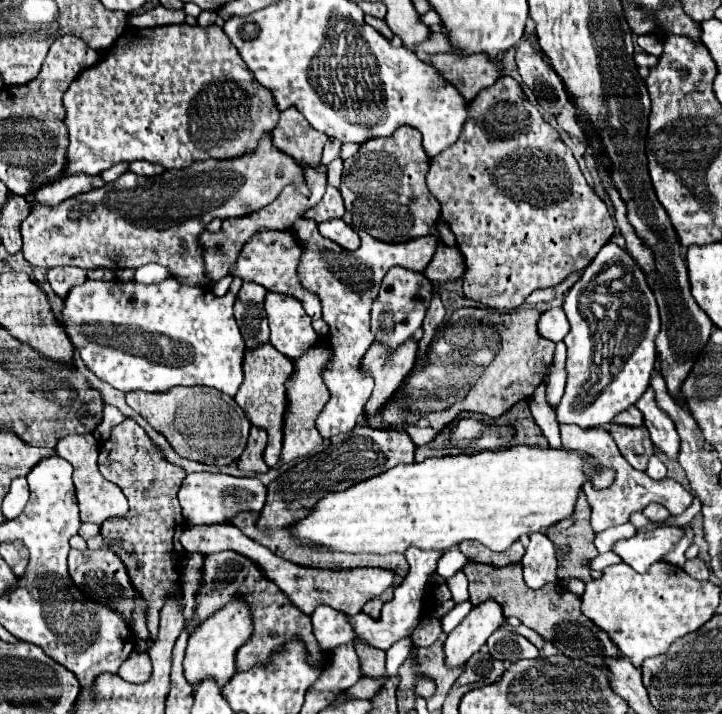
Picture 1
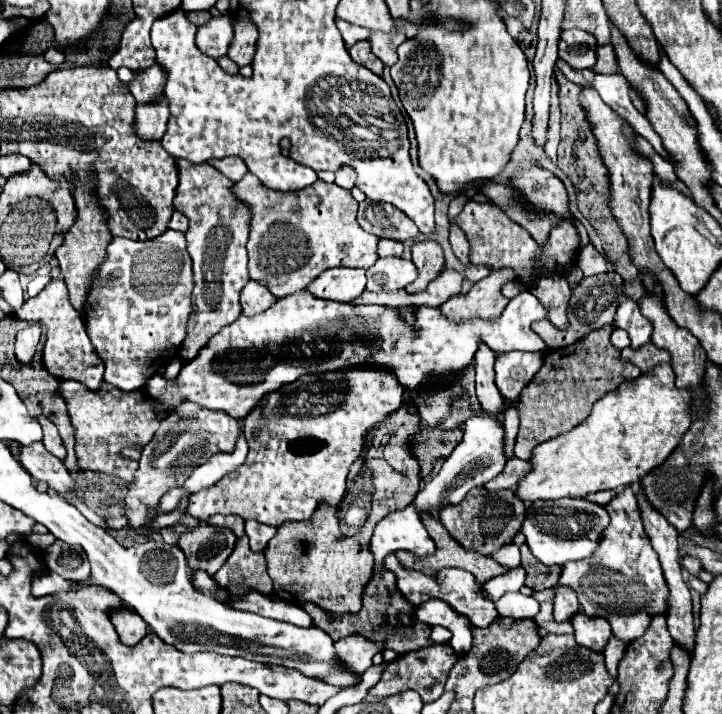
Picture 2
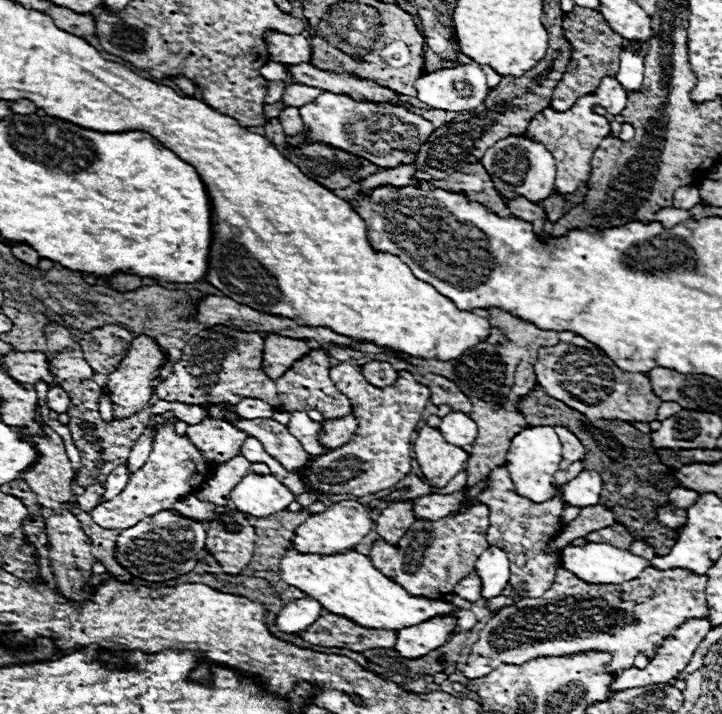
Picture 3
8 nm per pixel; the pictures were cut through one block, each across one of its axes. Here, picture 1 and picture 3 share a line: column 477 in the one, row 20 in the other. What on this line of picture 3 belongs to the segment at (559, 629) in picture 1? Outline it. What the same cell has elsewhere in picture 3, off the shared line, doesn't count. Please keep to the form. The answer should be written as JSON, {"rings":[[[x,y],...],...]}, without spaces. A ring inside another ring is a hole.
{"rings":[[[576,6],[572,12],[564,16],[562,26],[564,26],[564,38],[568,38],[572,46],[572,62],[568,62],[568,70],[564,72],[560,86],[556,86],[556,98],[552,98],[552,106],[550,106],[552,110],[560,110],[560,112],[570,110],[578,96],[584,96],[596,90],[602,78],[616,74],[618,54],[624,44],[624,38],[610,30],[602,14],[590,8]]]}

